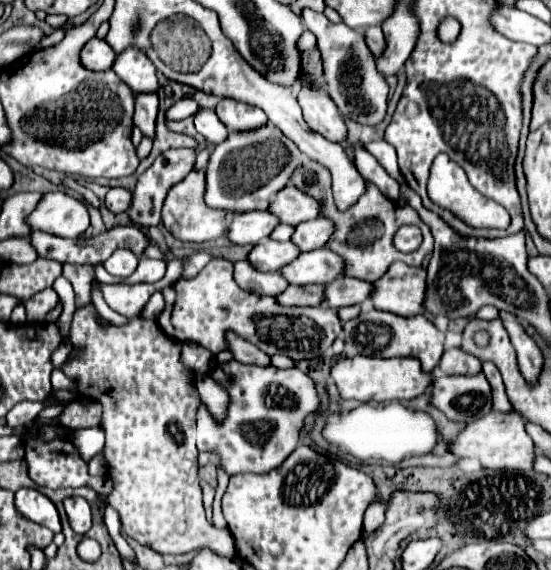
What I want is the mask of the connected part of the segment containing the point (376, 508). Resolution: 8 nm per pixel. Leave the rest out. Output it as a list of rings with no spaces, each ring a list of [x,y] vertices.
[[[377,500],[373,502],[366,510],[363,520],[363,531],[362,533],[372,533],[378,529],[385,520],[385,508],[382,503],[383,500]]]

